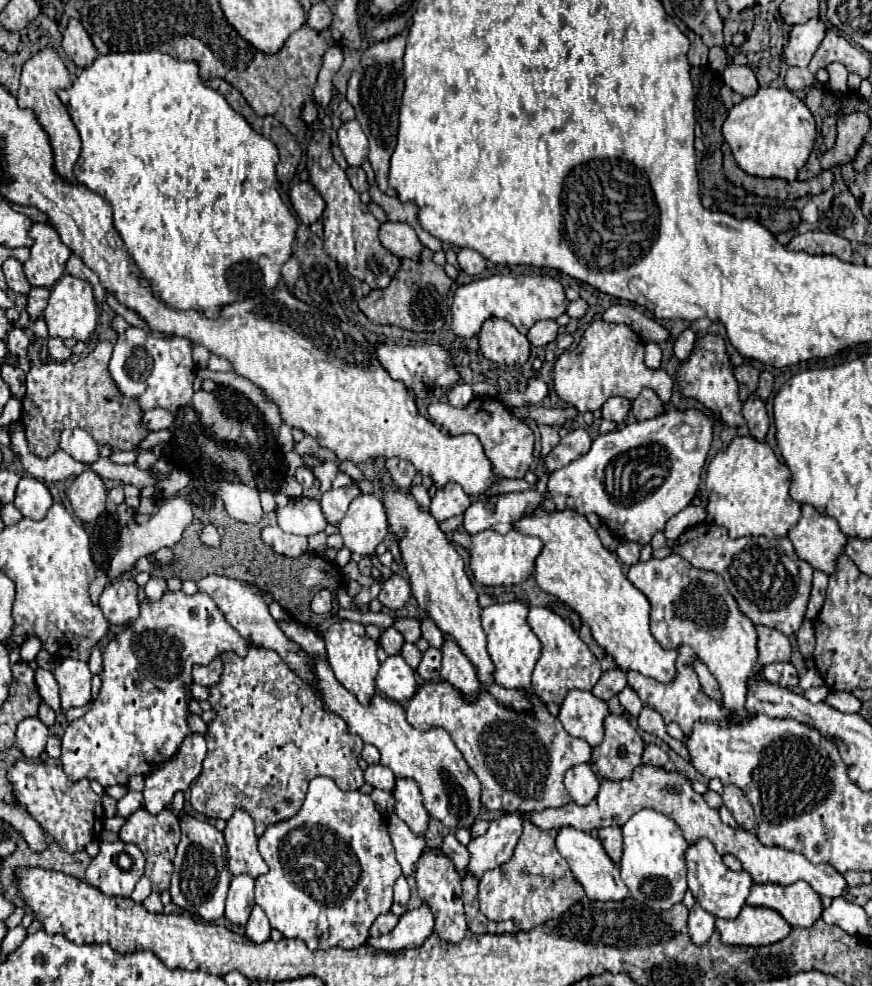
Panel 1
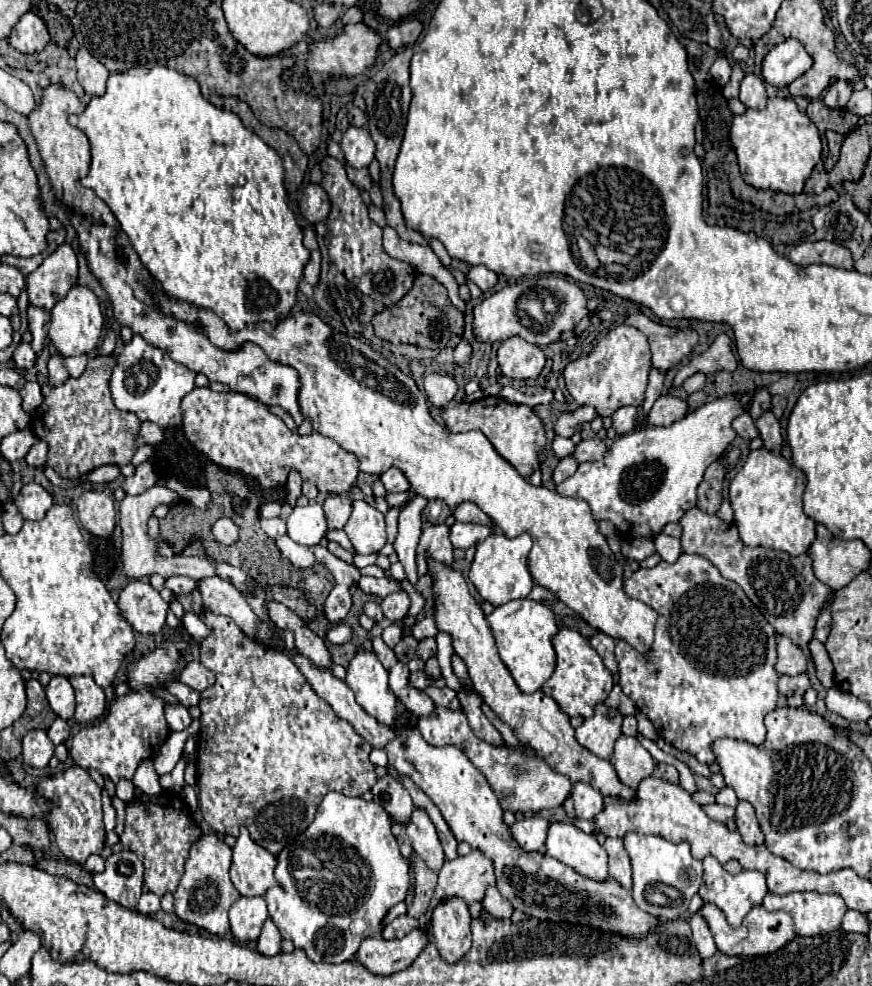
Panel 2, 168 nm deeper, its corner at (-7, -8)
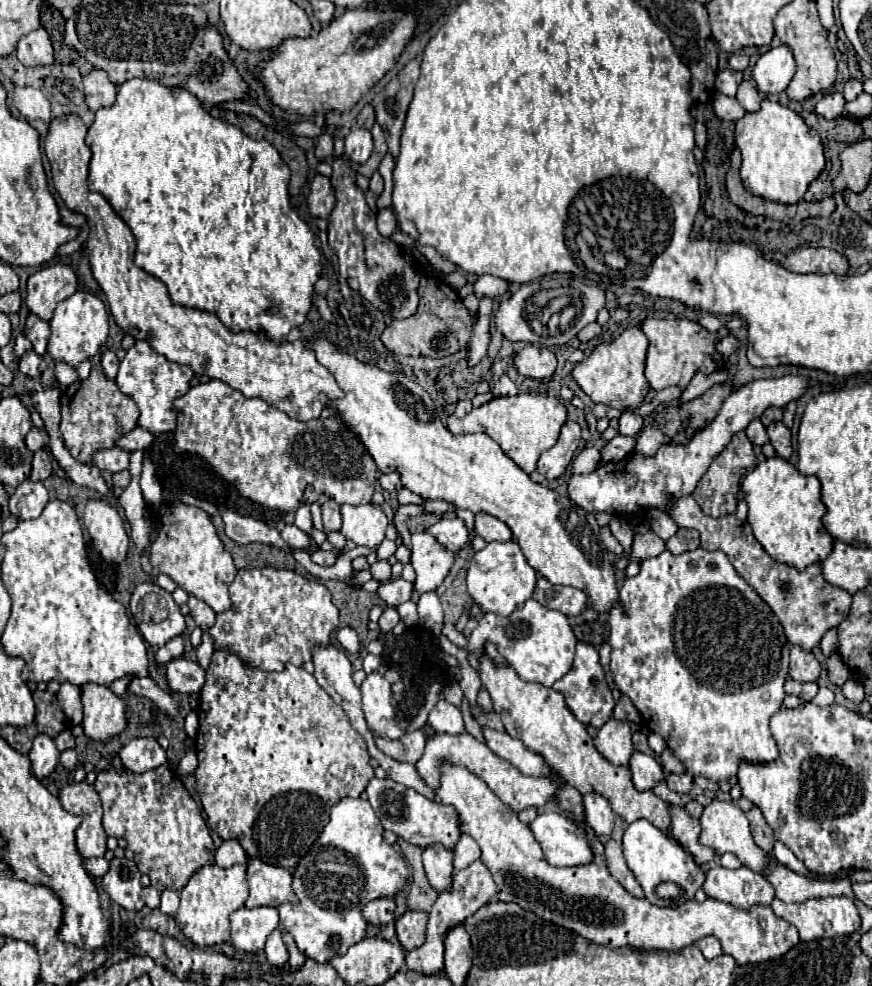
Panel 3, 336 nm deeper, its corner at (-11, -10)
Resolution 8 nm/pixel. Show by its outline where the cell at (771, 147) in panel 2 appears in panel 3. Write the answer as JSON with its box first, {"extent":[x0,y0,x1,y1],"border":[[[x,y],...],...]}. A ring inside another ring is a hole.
{"extent":[736,99,826,203],"border":[[[764,99],[760,111],[746,113],[736,121],[736,147],[742,153],[740,177],[744,189],[756,197],[778,201],[778,203],[798,203],[808,185],[820,175],[826,165],[824,147],[814,129],[810,129],[804,119],[780,103]]]}

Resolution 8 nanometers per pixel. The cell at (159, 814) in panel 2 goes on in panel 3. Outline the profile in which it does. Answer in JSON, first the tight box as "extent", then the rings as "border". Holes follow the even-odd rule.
{"extent":[94,763,216,891],"border":[[[168,763],[160,765],[158,769],[150,769],[146,773],[130,773],[130,769],[126,769],[126,767],[122,771],[118,771],[114,767],[110,767],[106,771],[98,771],[94,789],[98,791],[100,801],[102,801],[102,824],[106,823],[105,831],[107,832],[106,829],[108,829],[110,831],[108,835],[126,839],[126,843],[128,843],[126,857],[136,861],[140,873],[148,875],[150,885],[156,887],[158,891],[164,891],[164,889],[180,891],[188,883],[188,879],[192,877],[194,871],[198,871],[204,865],[214,865],[216,847],[212,843],[206,821],[202,819],[200,809],[198,809],[196,801],[190,797],[182,779]]]}

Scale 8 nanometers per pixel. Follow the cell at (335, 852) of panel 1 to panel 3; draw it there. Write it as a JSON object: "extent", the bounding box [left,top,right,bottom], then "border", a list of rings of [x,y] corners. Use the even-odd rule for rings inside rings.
{"extent":[278,797,408,963],"border":[[[344,797],[332,807],[330,823],[294,871],[298,905],[278,907],[282,927],[294,937],[296,947],[316,963],[328,963],[356,945],[366,935],[362,907],[368,901],[394,895],[408,883],[408,869],[400,853],[382,837],[382,823],[364,799]]]}

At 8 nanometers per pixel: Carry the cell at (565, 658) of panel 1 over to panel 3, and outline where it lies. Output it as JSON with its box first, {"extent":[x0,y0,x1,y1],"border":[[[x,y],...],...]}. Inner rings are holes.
{"extent":[554,643,614,729],"border":[[[578,643],[576,645],[576,657],[574,657],[572,669],[560,681],[554,683],[554,689],[564,695],[568,709],[574,713],[574,717],[582,725],[592,725],[592,727],[600,729],[612,717],[614,699],[612,699],[612,693],[606,685],[604,669],[598,661],[598,649],[588,645],[588,643]]]}

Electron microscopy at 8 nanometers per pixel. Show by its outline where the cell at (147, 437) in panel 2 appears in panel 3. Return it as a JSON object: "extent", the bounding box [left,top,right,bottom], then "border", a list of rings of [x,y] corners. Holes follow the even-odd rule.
{"extent":[116,427,154,451],"border":[[[134,427],[130,433],[124,433],[116,441],[116,445],[126,451],[146,451],[150,447],[152,439],[154,439],[154,435],[150,431],[142,429],[142,427]]]}

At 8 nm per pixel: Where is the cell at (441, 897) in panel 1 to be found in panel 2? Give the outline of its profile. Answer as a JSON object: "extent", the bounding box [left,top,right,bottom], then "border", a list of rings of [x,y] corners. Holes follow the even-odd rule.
{"extent":[430,897,472,963],"border":[[[450,897],[438,903],[432,911],[430,923],[432,943],[448,963],[456,963],[464,957],[472,943],[470,913],[462,897]]]}

